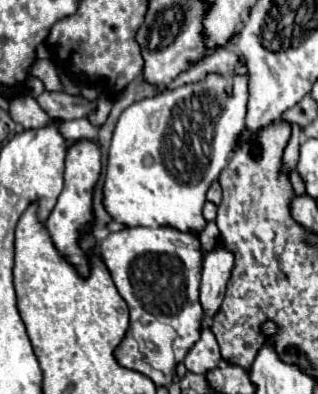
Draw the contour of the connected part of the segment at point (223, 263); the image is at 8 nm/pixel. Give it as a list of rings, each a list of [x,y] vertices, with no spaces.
[[[219,243],[205,255],[203,277],[201,277],[201,305],[205,307],[207,317],[213,317],[219,311],[233,265],[235,255],[223,243]]]

